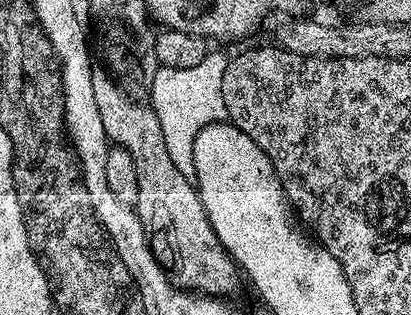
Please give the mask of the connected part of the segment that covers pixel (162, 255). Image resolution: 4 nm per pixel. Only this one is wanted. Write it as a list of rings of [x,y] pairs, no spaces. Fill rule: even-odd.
[[[104,68],[94,69],[91,76],[91,92],[95,92],[95,104],[99,108],[99,120],[103,120],[103,132],[106,139],[113,146],[121,146],[130,153],[132,162],[135,163],[135,176],[139,176],[139,200],[136,204],[137,219],[143,224],[143,232],[145,233],[145,239],[149,241],[149,247],[151,252],[155,256],[155,260],[161,265],[162,270],[165,271],[166,276],[169,277],[170,282],[179,290],[187,290],[190,292],[204,292],[209,296],[226,296],[225,294],[233,294],[237,290],[237,285],[243,282],[242,275],[239,273],[239,267],[234,262],[232,256],[227,253],[221,246],[219,236],[215,236],[215,228],[211,228],[211,220],[207,216],[207,212],[203,208],[201,203],[201,195],[197,192],[197,187],[187,176],[183,176],[183,172],[179,172],[179,168],[175,168],[175,164],[171,161],[171,156],[167,152],[167,140],[163,140],[163,128],[159,124],[159,116],[153,110],[152,105],[148,101],[140,102],[137,98],[132,98],[130,91],[126,87],[122,86],[108,70]]]

